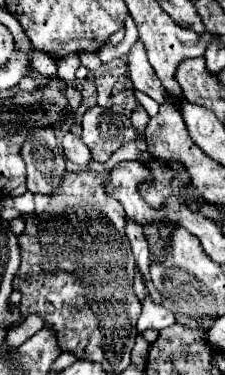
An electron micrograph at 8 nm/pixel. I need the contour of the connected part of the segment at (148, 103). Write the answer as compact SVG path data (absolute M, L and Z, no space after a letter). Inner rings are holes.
M131 88L131 92L135 94L135 98L139 100L139 104L147 110L147 114L157 114L157 110L159 110L159 106L157 106L157 102L153 102L147 94L141 94L141 90L135 90L135 88Z

